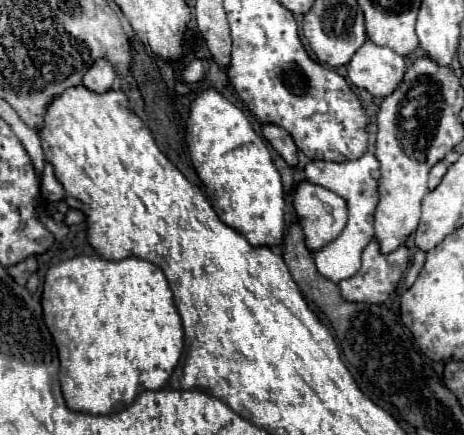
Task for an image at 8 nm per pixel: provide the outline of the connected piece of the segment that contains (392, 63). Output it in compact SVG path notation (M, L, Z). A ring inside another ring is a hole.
M370 39L354 53L346 65L348 79L358 89L366 89L374 97L388 97L404 79L406 61L390 47L374 45Z

